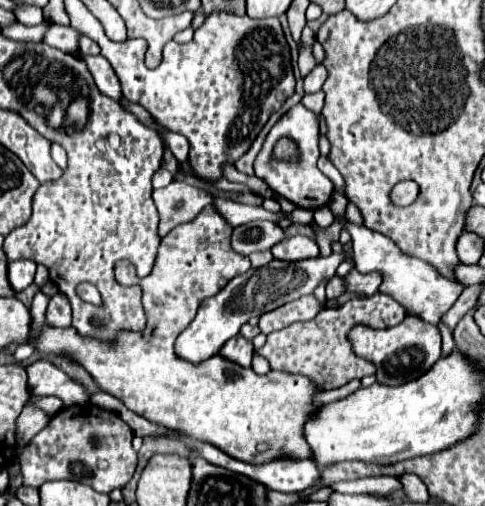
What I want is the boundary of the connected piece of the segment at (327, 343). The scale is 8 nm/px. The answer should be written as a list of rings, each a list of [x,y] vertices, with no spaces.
[[[378,292],[370,298],[352,298],[348,300],[344,306],[340,308],[324,308],[322,312],[318,312],[318,318],[312,318],[308,322],[294,322],[278,332],[272,332],[268,334],[268,340],[266,344],[258,350],[258,354],[262,354],[268,362],[270,362],[270,368],[272,370],[280,370],[280,372],[288,372],[288,374],[302,374],[306,378],[312,380],[312,384],[318,388],[318,390],[334,390],[334,388],[340,388],[344,384],[348,384],[350,380],[354,378],[364,378],[364,376],[372,376],[374,374],[374,366],[368,362],[368,360],[362,360],[358,358],[354,352],[352,352],[352,346],[348,342],[348,332],[354,324],[368,324],[372,328],[390,328],[390,326],[396,326],[404,320],[404,308],[398,306],[398,302],[394,302],[394,298]]]

